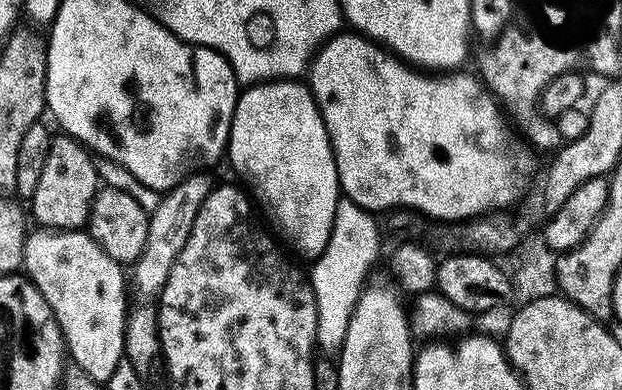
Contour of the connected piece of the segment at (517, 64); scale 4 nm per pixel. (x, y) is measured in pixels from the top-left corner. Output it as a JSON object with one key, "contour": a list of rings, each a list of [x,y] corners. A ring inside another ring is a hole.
{"contour":[[[504,28],[493,44],[480,55],[477,73],[484,86],[505,107],[507,105],[513,112],[525,117],[521,123],[523,133],[528,137],[526,140],[536,150],[539,150],[547,145],[547,124],[549,124],[548,120],[537,112],[541,105],[543,88],[553,79],[557,79],[557,75],[578,70],[581,58],[567,50],[562,43],[550,45],[549,42],[542,41],[541,38],[534,37],[531,33],[522,33],[519,29],[511,28]]]}

